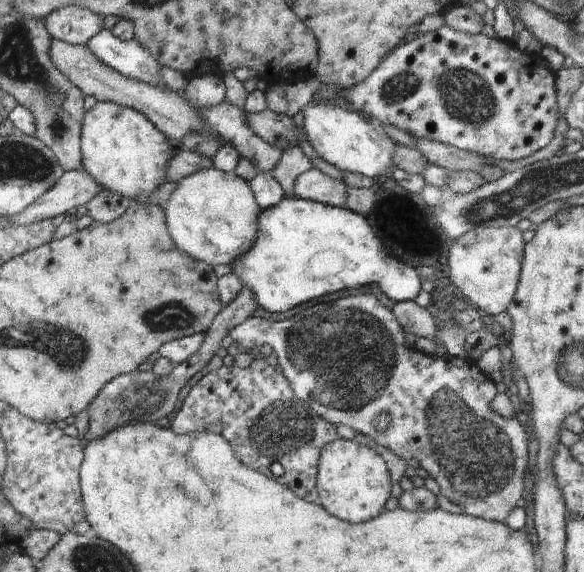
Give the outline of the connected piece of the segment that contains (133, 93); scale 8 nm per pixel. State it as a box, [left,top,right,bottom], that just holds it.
[49,37,226,147]

